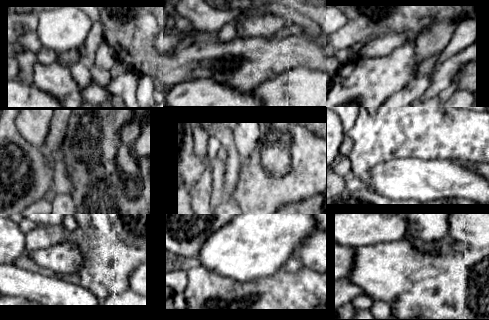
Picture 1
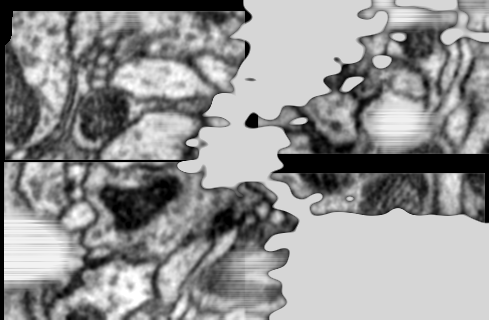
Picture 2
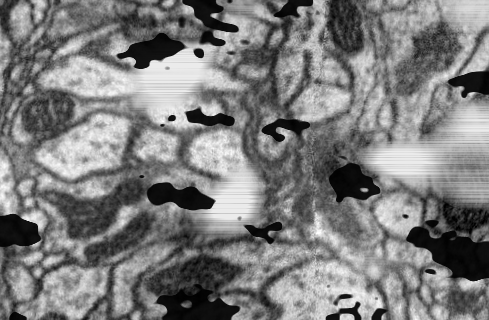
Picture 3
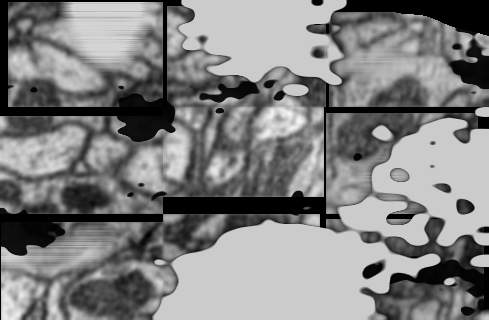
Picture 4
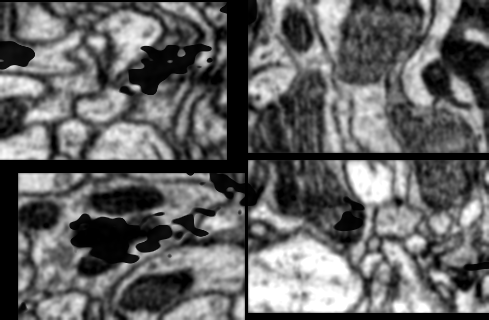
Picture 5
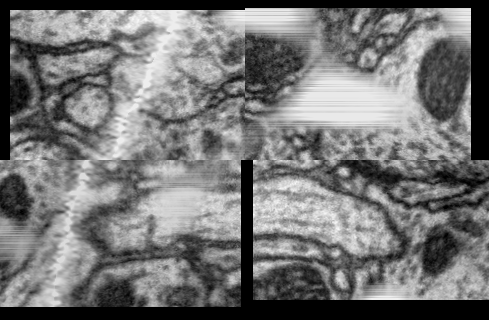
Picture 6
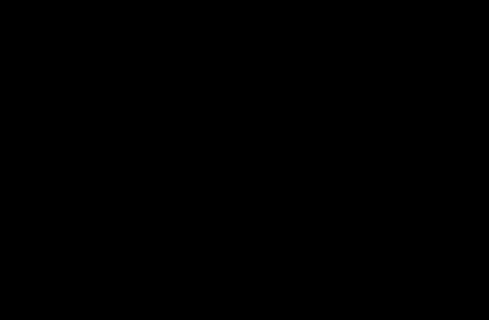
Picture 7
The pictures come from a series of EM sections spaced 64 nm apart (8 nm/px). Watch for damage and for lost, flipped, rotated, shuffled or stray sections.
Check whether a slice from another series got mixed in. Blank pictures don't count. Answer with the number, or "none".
6

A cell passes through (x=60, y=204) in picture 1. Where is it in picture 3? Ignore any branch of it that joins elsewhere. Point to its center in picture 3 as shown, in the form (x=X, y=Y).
(x=433, y=206)

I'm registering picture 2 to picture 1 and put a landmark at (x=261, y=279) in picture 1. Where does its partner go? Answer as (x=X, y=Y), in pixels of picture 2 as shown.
(x=167, y=172)

